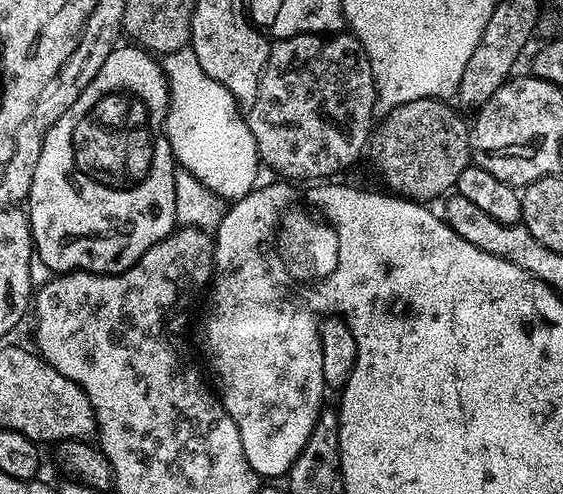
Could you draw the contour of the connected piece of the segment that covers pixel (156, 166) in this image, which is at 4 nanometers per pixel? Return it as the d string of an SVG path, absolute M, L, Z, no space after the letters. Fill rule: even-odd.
M118 46L111 55L100 61L97 73L92 82L79 94L79 99L43 138L43 154L39 154L39 166L35 166L35 182L31 182L31 194L27 201L29 225L33 231L33 247L36 259L49 267L50 273L64 274L67 272L94 272L97 276L118 276L126 272L131 266L151 250L163 238L167 238L174 231L175 218L175 161L169 140L165 137L161 127L165 116L169 112L169 84L165 81L165 69L157 64L152 55L140 46Z

